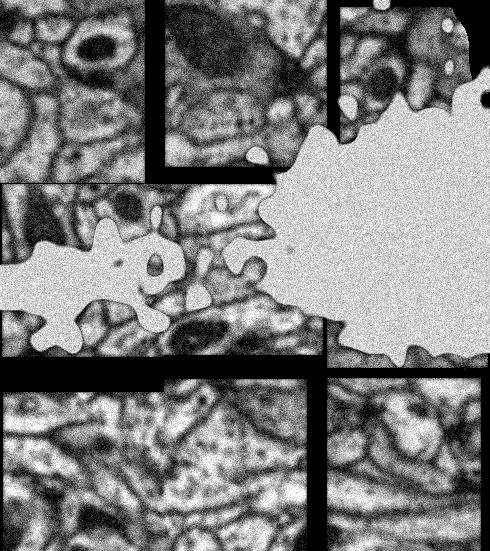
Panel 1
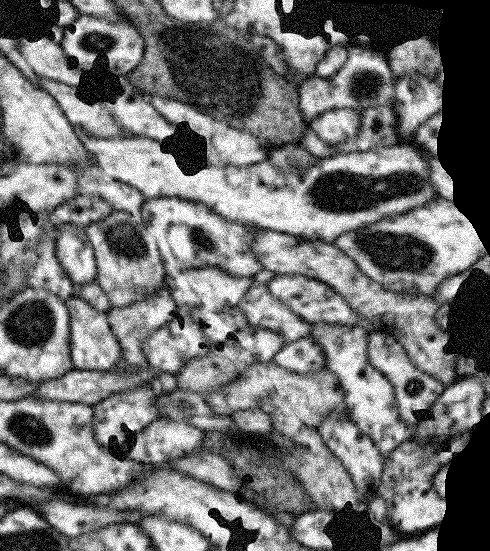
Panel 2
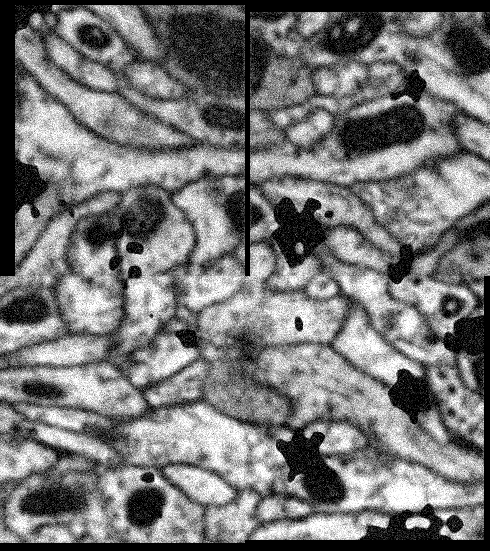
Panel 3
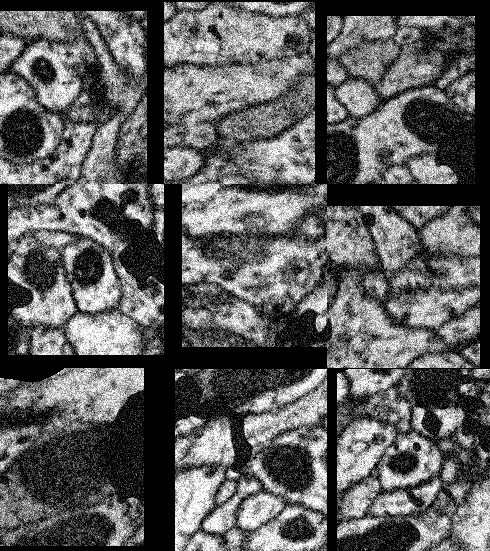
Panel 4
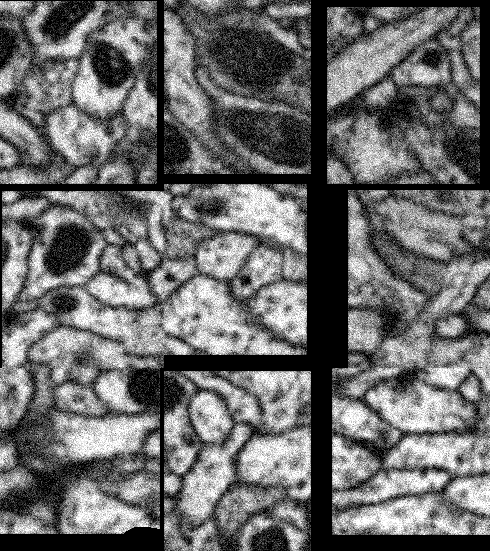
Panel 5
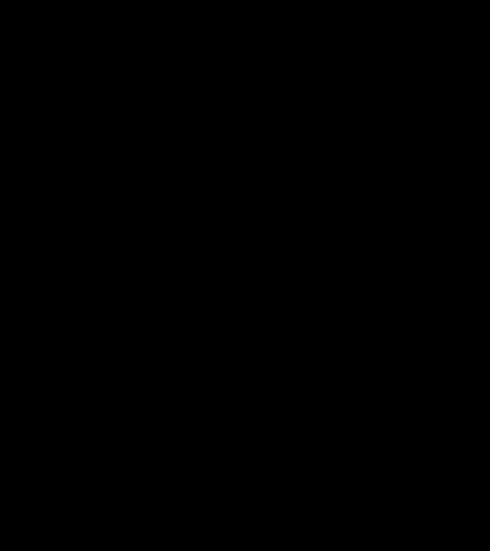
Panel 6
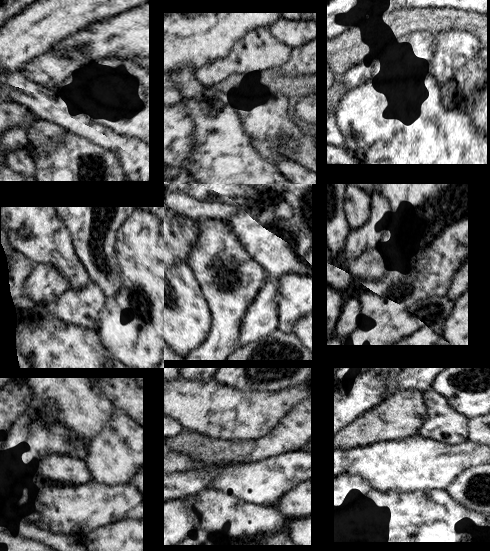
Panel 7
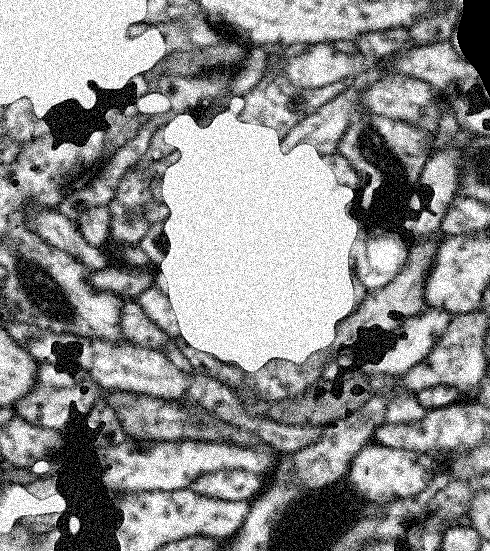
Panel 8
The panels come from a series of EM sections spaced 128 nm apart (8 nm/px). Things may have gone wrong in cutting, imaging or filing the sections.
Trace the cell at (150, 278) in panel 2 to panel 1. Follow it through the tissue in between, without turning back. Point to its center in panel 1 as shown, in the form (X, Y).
(128, 220)

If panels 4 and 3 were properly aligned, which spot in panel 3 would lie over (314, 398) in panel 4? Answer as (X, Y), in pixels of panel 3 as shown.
(197, 150)

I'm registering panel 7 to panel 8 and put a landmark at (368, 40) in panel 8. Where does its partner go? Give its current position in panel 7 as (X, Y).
(47, 73)

